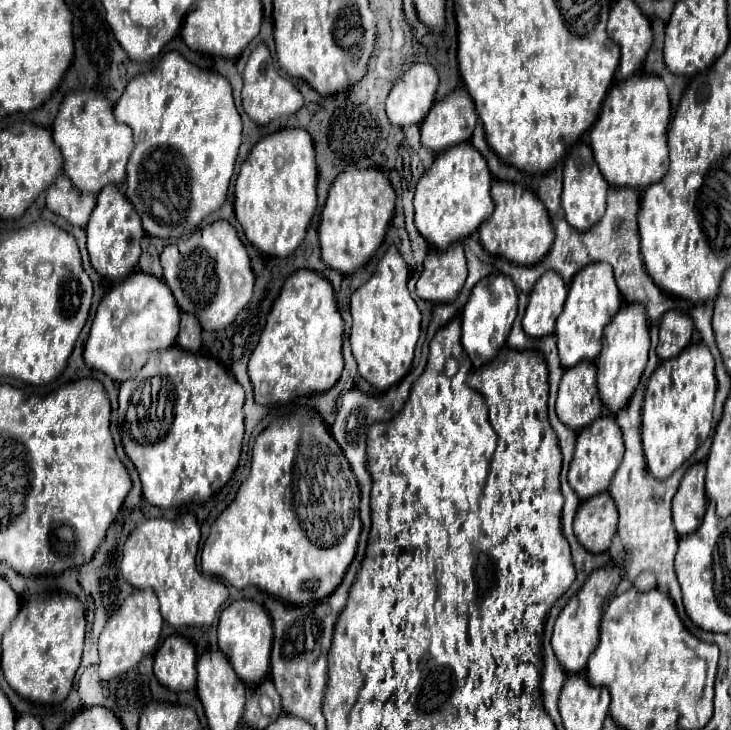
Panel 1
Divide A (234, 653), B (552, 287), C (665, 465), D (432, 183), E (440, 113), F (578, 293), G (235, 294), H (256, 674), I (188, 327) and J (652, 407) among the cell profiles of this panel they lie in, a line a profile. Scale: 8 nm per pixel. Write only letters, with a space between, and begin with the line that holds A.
A H
B
C J
D
E
F
G
I

